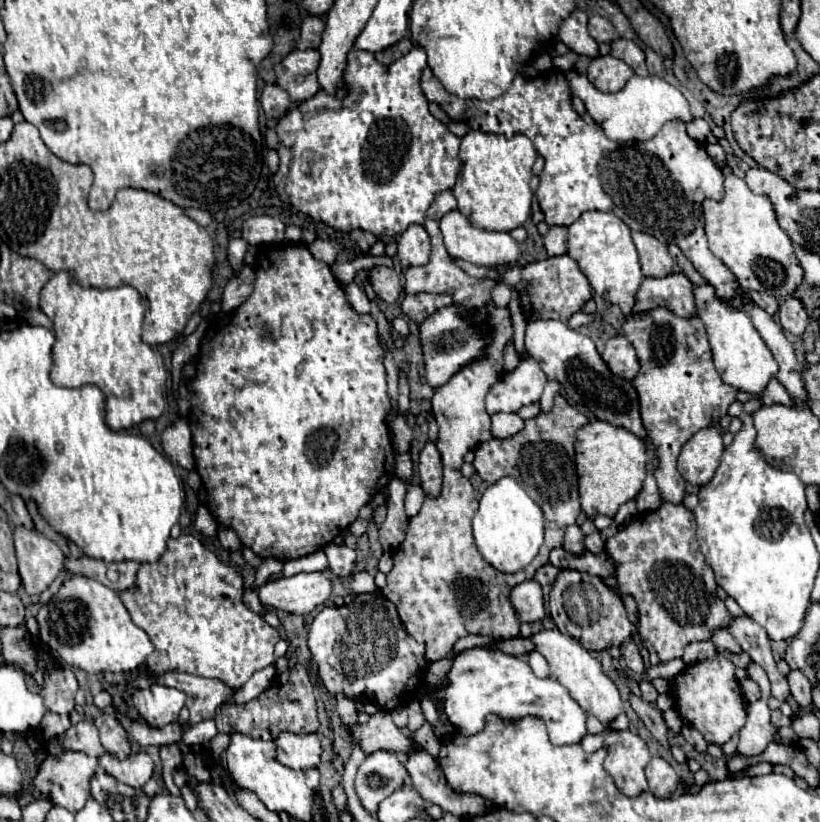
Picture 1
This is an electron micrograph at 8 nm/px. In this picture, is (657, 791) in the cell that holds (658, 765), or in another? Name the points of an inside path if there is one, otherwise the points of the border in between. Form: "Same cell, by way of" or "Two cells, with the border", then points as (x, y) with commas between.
Same cell, by way of (657, 779)

